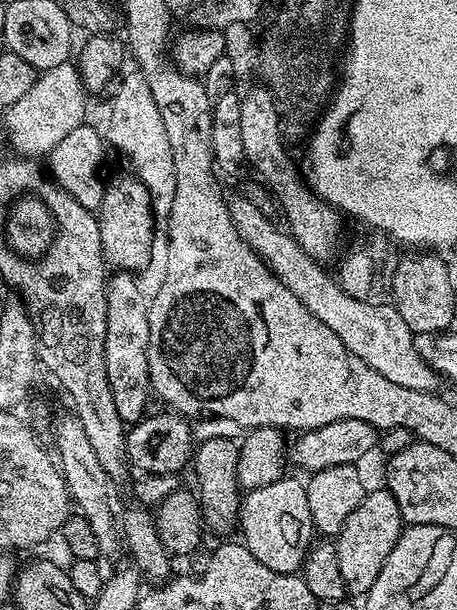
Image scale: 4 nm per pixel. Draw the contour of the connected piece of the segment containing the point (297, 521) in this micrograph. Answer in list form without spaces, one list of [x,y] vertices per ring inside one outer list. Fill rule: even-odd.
[[[285,477],[262,489],[247,492],[240,501],[239,534],[245,547],[274,573],[287,575],[299,572],[310,554],[314,528],[310,517],[310,501],[306,501],[306,486],[296,479]]]

